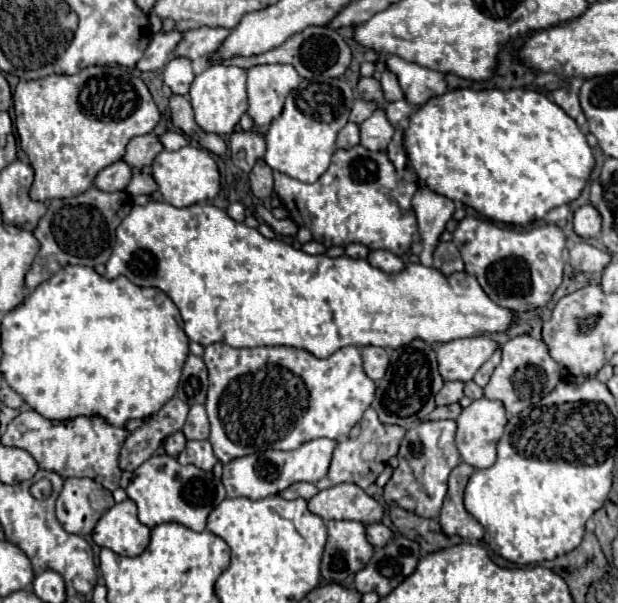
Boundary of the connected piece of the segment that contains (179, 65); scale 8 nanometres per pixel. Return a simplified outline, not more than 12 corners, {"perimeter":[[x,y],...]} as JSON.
{"perimeter":[[182,57],[164,67],[164,85],[174,95],[188,95],[192,63]]}

